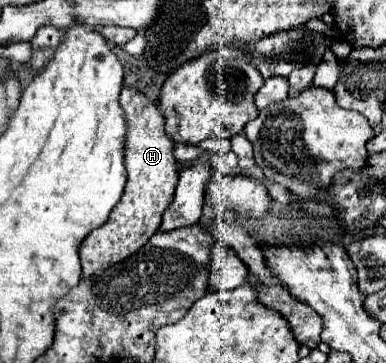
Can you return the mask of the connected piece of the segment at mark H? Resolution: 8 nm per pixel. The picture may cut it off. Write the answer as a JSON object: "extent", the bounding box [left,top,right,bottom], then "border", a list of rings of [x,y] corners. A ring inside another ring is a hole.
{"extent":[79,86,179,276],"border":[[[123,86],[121,106],[129,122],[125,150],[125,168],[129,178],[123,198],[113,208],[109,220],[103,226],[95,228],[79,246],[83,276],[101,274],[101,270],[109,268],[111,264],[135,254],[151,238],[151,234],[159,230],[161,216],[171,204],[179,180],[179,168],[173,156],[175,142],[165,134],[165,118],[159,112],[159,106],[133,86]]]}

